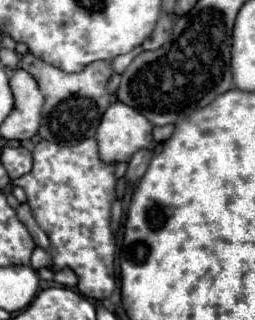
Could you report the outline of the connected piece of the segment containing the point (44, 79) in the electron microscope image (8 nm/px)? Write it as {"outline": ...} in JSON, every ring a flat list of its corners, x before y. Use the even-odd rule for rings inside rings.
{"outline":[[25,54,21,60,21,68,25,68,39,82,39,88,45,96,45,106,41,112,43,118,39,126,39,134,43,140,73,146,85,138,95,136,97,124,101,122,101,116,105,114,105,108,111,104,111,98,113,98,107,90,107,84,113,74,109,62,99,60,89,64,85,70,77,74,67,74,33,54]]}

